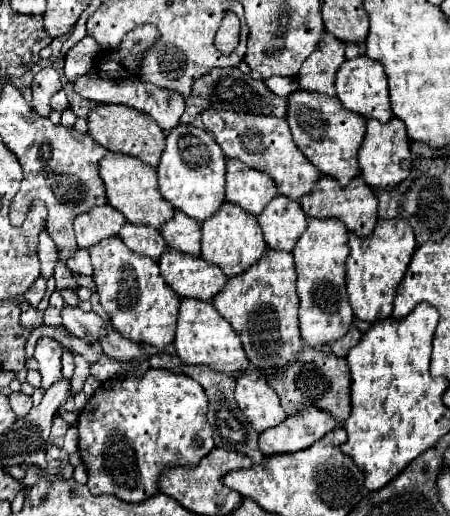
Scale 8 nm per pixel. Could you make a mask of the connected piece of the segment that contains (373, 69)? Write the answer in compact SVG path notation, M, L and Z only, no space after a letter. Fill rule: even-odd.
M357 56L353 60L345 60L337 72L335 88L337 88L337 98L341 100L341 104L347 110L361 114L367 120L375 118L379 122L389 122L389 118L393 118L393 110L391 110L391 102L389 102L387 76L385 76L383 66L379 62L375 62L367 56Z

